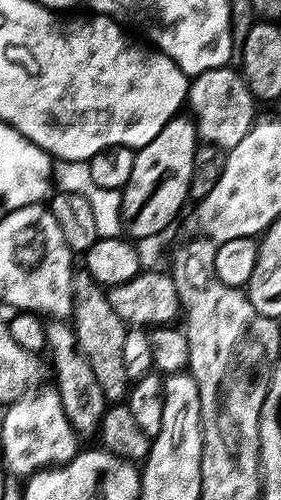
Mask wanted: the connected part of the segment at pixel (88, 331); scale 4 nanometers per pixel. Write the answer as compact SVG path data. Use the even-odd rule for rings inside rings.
M85 271L75 272L74 275L74 312L72 314L74 334L78 340L80 351L84 351L84 359L88 359L88 367L96 374L96 383L100 383L100 391L104 391L107 402L118 403L127 396L128 382L124 371L124 339L128 332L125 321L112 311L112 305L106 299L106 289L99 285L89 273Z

